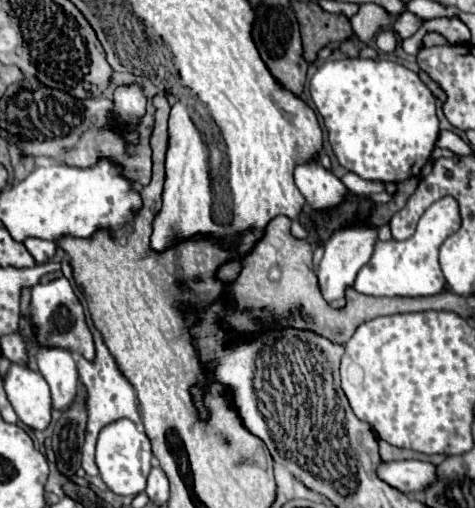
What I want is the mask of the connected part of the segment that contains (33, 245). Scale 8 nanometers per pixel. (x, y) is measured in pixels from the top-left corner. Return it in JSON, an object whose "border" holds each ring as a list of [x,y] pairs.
{"border":[[[26,238],[26,240],[24,240],[24,246],[26,246],[26,250],[34,256],[34,260],[36,260],[38,264],[48,262],[48,260],[56,254],[56,244],[50,242],[50,240],[42,240],[42,238]]]}

